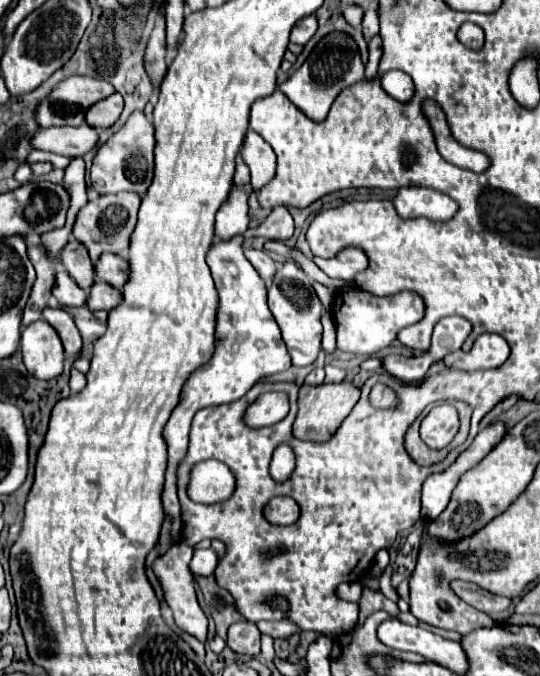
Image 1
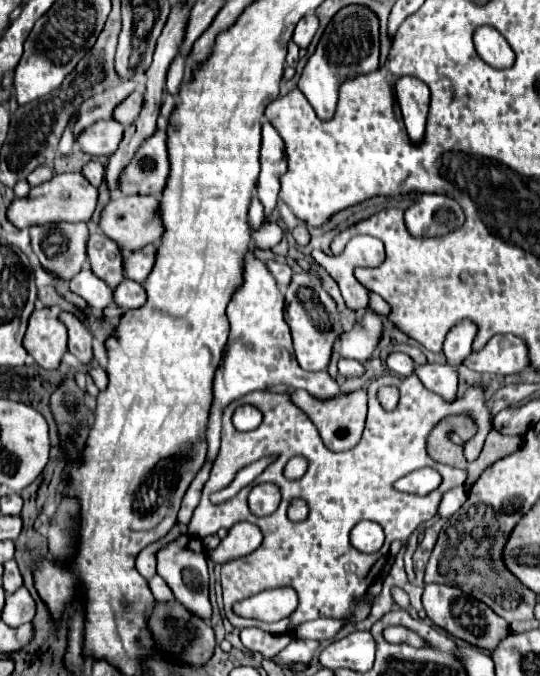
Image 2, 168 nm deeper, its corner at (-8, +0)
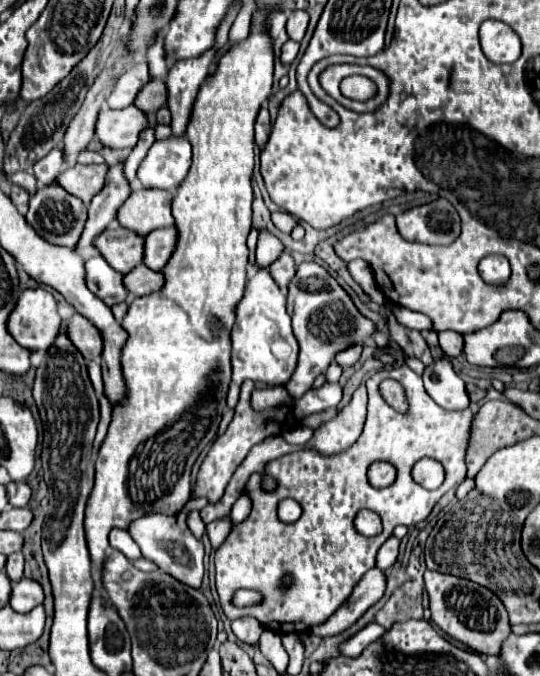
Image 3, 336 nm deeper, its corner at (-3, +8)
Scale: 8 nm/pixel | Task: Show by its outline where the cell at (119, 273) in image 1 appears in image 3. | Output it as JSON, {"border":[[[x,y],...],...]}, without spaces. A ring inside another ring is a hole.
{"border":[[[159,228],[145,236],[145,264],[151,270],[163,270],[177,246],[177,228]]]}

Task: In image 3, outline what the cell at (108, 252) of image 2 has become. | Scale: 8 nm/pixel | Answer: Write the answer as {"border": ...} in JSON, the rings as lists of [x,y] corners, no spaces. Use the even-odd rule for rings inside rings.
{"border":[[[109,226],[95,240],[95,246],[109,264],[121,274],[127,274],[143,262],[143,236],[123,226]]]}

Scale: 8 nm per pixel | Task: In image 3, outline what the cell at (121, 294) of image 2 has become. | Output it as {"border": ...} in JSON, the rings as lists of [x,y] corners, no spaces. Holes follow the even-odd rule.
{"border":[[[145,264],[133,268],[129,274],[125,274],[125,286],[129,288],[129,292],[133,292],[137,296],[157,292],[163,288],[163,284],[165,284],[165,276],[161,272],[147,268]]]}

